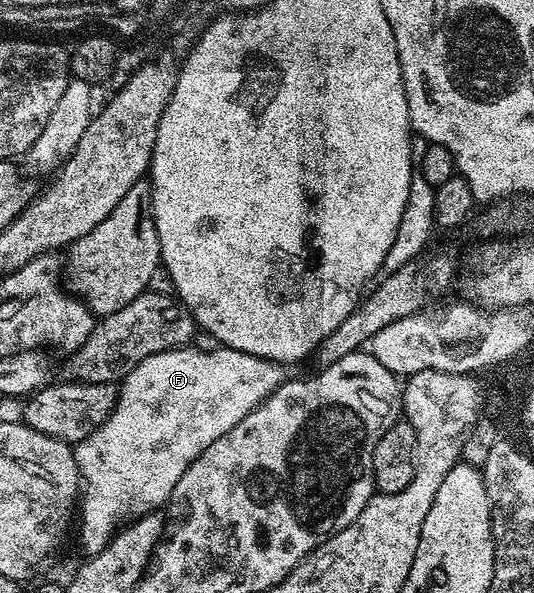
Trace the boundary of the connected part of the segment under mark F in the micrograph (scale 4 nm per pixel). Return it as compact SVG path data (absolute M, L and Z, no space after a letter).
M223 346L213 347L213 352L203 352L196 347L171 348L142 361L130 375L119 381L116 405L106 422L74 445L77 470L82 481L78 522L80 518L80 544L85 553L101 552L125 522L163 509L163 504L173 499L176 483L184 471L202 452L231 428L238 426L246 414L263 404L290 376L285 365L275 364L272 360L259 360L256 356Z

